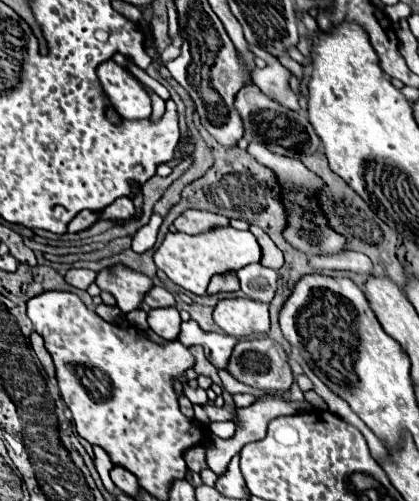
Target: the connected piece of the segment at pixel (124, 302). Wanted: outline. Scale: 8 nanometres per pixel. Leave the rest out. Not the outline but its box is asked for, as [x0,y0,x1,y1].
[96,265,152,313]

